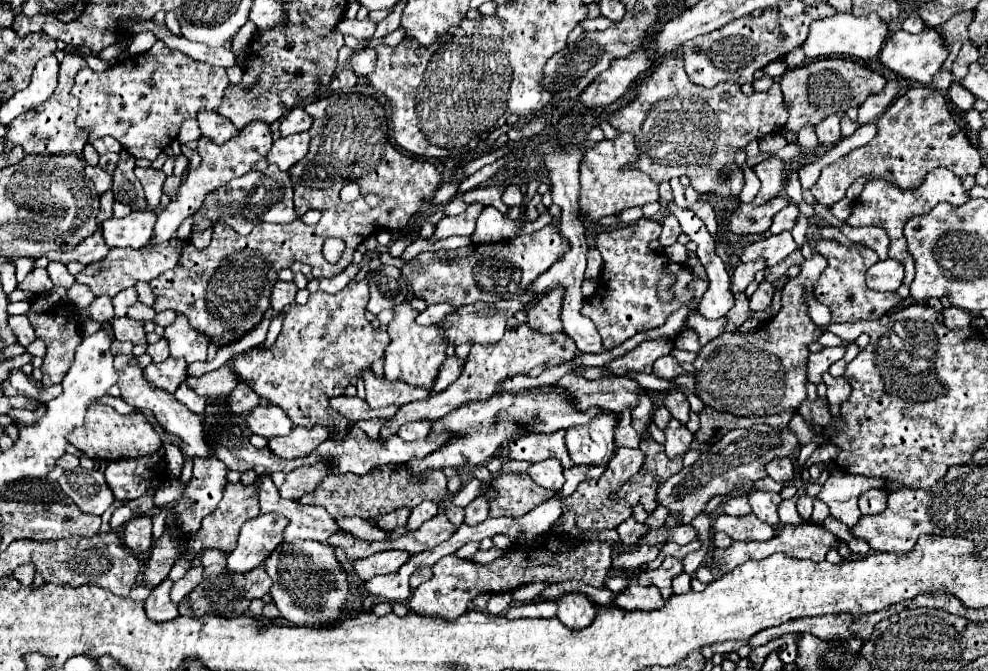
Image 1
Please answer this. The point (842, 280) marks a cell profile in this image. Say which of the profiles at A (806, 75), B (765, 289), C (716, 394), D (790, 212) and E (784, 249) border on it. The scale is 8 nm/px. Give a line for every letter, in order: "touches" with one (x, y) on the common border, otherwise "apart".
A: apart
B: apart
C: touches (822, 273)
D: apart
E: apart

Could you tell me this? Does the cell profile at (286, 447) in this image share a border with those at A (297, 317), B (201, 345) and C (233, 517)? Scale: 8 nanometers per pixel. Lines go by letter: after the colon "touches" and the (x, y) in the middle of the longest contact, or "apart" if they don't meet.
A: touches (314, 425)
B: apart
C: apart

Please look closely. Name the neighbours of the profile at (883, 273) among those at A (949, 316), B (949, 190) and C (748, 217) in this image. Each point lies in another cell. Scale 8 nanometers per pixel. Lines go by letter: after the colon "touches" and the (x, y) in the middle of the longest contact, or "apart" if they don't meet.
A: apart
B: touches (901, 263)
C: apart

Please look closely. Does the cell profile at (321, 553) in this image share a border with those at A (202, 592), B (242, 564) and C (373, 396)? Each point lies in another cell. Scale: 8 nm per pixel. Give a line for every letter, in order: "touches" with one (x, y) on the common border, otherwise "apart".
A: touches (268, 576)
B: touches (272, 552)
C: apart

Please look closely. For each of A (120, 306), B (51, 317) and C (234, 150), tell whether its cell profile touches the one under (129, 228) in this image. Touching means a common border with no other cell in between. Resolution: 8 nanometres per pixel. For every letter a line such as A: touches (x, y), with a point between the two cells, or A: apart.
A: apart
B: apart
C: touches (153, 229)

